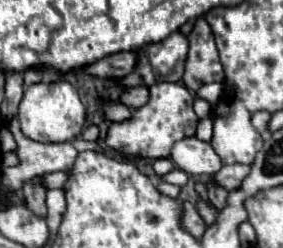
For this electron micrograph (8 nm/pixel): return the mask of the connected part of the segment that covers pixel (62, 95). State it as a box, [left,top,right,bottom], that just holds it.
[17,80,85,142]

